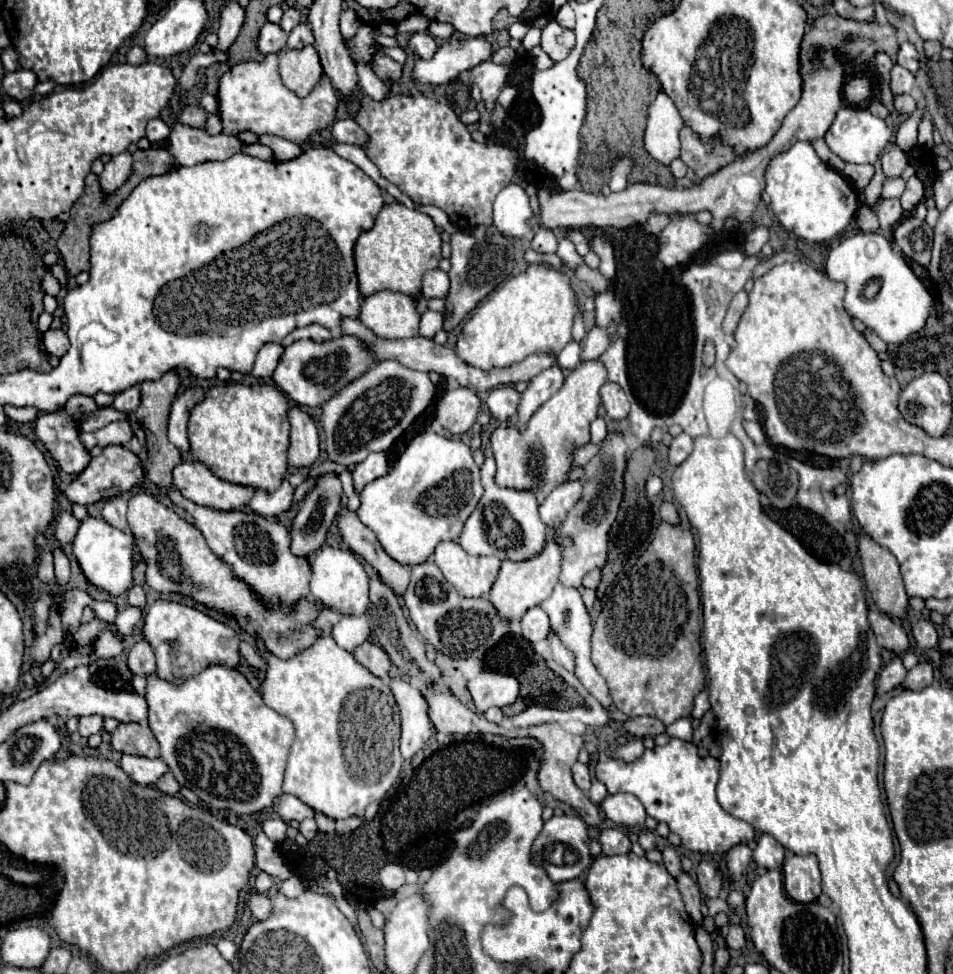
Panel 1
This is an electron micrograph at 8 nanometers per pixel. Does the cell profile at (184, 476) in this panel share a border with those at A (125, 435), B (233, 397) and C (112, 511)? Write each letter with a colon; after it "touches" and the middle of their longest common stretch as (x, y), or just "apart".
A: apart
B: touches (220, 477)
C: apart

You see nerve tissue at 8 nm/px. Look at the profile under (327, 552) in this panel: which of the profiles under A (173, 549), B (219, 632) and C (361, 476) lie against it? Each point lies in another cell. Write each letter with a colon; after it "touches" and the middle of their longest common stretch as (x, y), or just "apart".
A: touches (318, 601)
B: apart
C: apart

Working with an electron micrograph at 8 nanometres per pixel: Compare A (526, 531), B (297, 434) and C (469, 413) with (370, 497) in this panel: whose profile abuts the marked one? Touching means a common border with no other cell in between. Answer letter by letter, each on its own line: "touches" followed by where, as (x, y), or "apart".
A: touches (476, 504)
B: apart
C: touches (452, 436)

